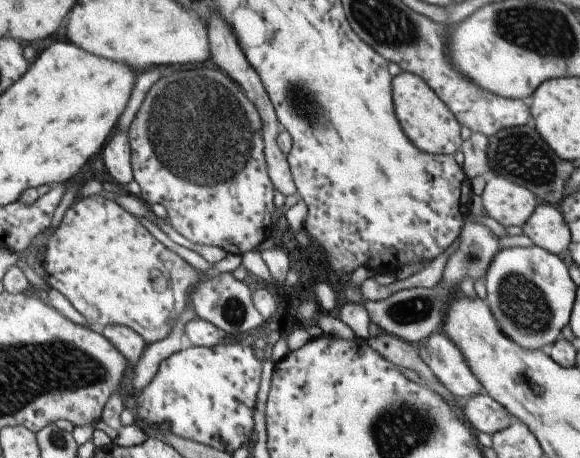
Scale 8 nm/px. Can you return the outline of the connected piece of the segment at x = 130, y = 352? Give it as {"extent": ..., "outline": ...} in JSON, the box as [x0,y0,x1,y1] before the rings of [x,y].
{"extent":[101,325,146,362],"outline":[[[106,325],[101,335],[111,342],[112,346],[115,346],[128,362],[139,360],[146,346],[139,334],[124,325]]]}

